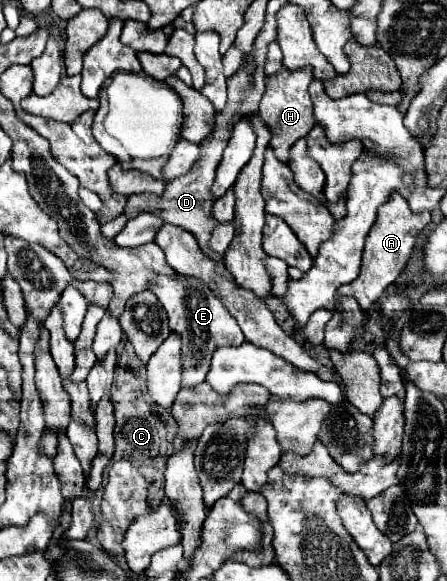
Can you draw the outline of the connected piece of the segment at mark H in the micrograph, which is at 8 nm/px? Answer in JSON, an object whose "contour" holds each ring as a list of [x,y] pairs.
{"contour":[[[284,67],[274,77],[266,79],[266,93],[264,93],[264,97],[262,97],[260,105],[258,105],[258,117],[272,131],[270,147],[272,147],[274,155],[284,163],[288,163],[290,147],[314,127],[312,103],[310,103],[310,95],[308,95],[308,85],[310,85],[312,79],[314,77],[312,77],[310,69],[288,71]]]}

